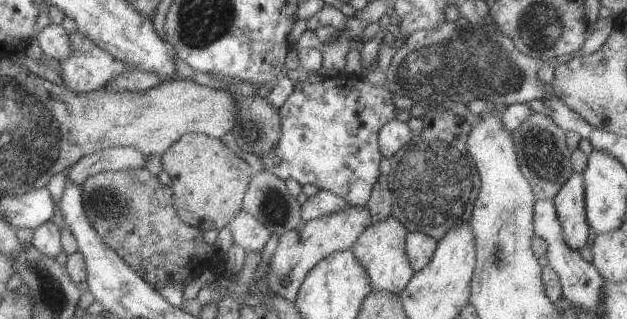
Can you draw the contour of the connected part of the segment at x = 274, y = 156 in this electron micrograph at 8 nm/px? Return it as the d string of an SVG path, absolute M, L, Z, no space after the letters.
M340 75L323 77L314 83L298 83L292 93L277 109L280 117L280 132L277 145L267 153L260 153L263 170L280 180L292 178L301 186L313 184L318 190L329 190L343 198L348 205L365 207L370 191L378 178L378 162L382 158L377 141L378 129L397 114L390 91L383 86L374 86L362 76Z

